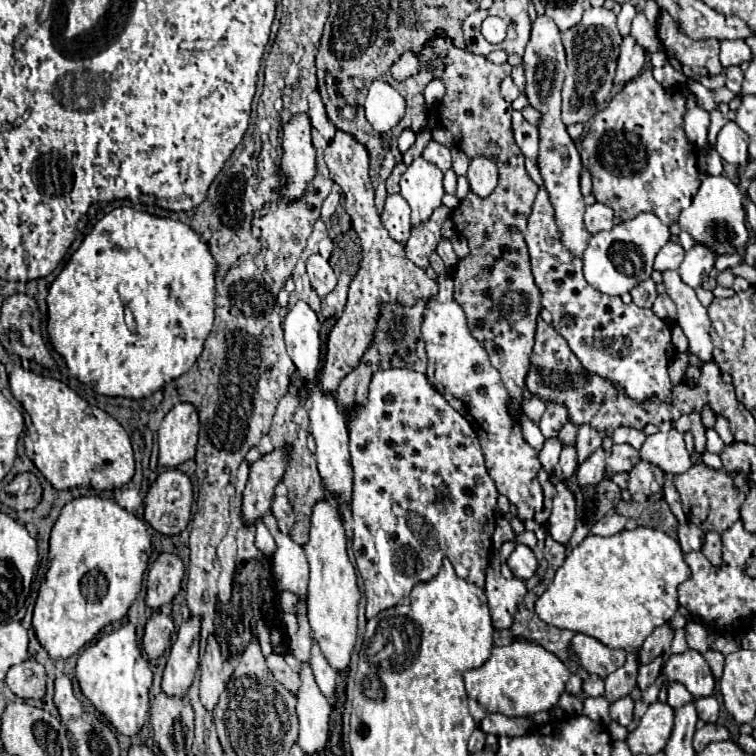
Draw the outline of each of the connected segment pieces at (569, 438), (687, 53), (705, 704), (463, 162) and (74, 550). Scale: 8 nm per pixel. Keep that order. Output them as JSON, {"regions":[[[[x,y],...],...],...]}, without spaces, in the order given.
{"regions":[[[[566,422],[558,434],[558,440],[564,444],[564,446],[574,446],[576,444],[576,432],[578,428],[572,424],[572,422]]],[[[666,12],[660,14],[660,30],[658,38],[662,46],[676,56],[682,64],[692,66],[692,70],[708,76],[708,74],[720,74],[720,62],[718,62],[718,40],[692,40],[686,38],[680,30],[674,18]]],[[[708,696],[708,698],[698,698],[694,702],[696,706],[696,712],[698,712],[698,718],[702,722],[716,722],[718,720],[718,714],[720,714],[720,706],[718,706],[718,700],[714,696]]],[[[452,146],[450,150],[452,150],[452,160],[454,160],[452,170],[454,170],[458,176],[464,176],[464,174],[466,174],[466,166],[470,164],[470,160],[468,160],[466,154],[464,154],[462,150],[458,150],[456,146]]],[[[80,496],[62,508],[50,532],[50,566],[44,582],[40,584],[32,620],[36,638],[52,660],[66,660],[74,656],[82,646],[94,640],[104,626],[126,616],[130,604],[136,600],[142,588],[142,578],[148,568],[150,552],[152,544],[146,524],[138,520],[132,512],[120,508],[116,500],[102,496]]]]}

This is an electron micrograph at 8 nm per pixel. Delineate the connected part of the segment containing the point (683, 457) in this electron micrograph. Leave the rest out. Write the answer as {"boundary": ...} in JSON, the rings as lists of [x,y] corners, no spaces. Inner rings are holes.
{"boundary":[[[676,428],[648,436],[640,448],[640,458],[658,466],[666,474],[684,474],[692,466],[682,434]]]}

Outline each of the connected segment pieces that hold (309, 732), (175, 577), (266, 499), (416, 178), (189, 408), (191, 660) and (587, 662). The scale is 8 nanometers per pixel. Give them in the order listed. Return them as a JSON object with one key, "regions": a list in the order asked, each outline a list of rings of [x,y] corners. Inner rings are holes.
{"regions":[[[[300,662],[300,690],[298,696],[298,720],[300,720],[300,736],[298,744],[306,754],[314,754],[322,750],[328,742],[330,730],[330,702],[324,698],[320,688],[316,686],[310,662]]],[[[160,554],[154,566],[148,570],[146,576],[146,606],[160,608],[174,600],[174,596],[180,592],[180,582],[184,576],[184,564],[174,554]]],[[[274,450],[250,466],[250,478],[242,492],[242,522],[256,524],[272,504],[274,486],[282,480],[286,470],[286,450]]],[[[422,156],[416,158],[400,180],[400,194],[412,208],[412,228],[428,222],[432,212],[442,204],[442,170]]],[[[176,404],[160,424],[160,464],[176,468],[194,458],[198,444],[198,412],[192,404]]],[[[188,618],[180,628],[176,642],[172,644],[172,652],[168,656],[164,676],[162,676],[162,692],[168,696],[186,694],[194,674],[198,670],[198,648],[196,640],[200,636],[200,618]]],[[[574,634],[570,648],[578,656],[580,666],[588,674],[598,674],[600,678],[606,678],[626,662],[626,650],[612,650],[586,634]]]]}

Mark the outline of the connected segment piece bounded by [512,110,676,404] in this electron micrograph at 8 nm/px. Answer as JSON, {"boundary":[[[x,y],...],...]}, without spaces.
{"boundary":[[[514,110],[512,132],[516,146],[526,158],[528,176],[540,188],[528,218],[524,240],[530,252],[532,274],[542,294],[542,306],[552,314],[552,328],[568,342],[570,350],[588,372],[610,380],[628,398],[640,404],[652,398],[668,402],[672,390],[668,364],[676,354],[676,348],[670,340],[670,324],[660,320],[652,310],[638,308],[636,304],[624,304],[618,296],[600,294],[584,280],[582,260],[574,258],[560,242],[554,208],[548,200],[548,192],[542,186],[542,176],[536,164],[538,128],[528,124],[522,114]]]}

